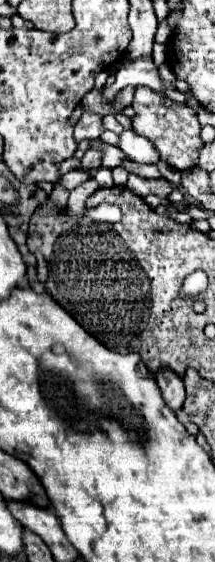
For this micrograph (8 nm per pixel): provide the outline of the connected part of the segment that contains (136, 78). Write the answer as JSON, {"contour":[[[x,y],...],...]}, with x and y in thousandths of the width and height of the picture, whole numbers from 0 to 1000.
{"contour":[[[702,103],[591,107],[535,135],[544,135],[544,142],[516,153],[479,157],[479,181],[488,185],[516,181],[516,174],[535,174],[535,167],[553,167],[553,160],[572,160],[581,153],[693,153],[730,167],[767,171],[758,146],[749,146],[740,128],[730,128]]]}

